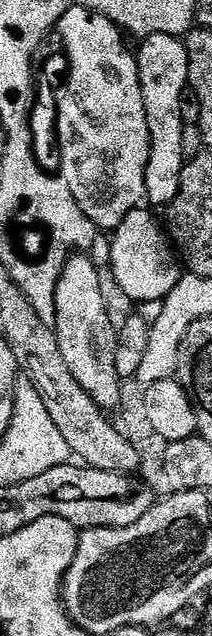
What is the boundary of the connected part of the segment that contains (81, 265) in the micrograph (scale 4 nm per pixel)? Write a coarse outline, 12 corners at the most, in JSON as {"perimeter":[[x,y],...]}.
{"perimeter":[[67,257],[56,284],[64,364],[101,410],[121,404],[118,334],[100,270]]}

